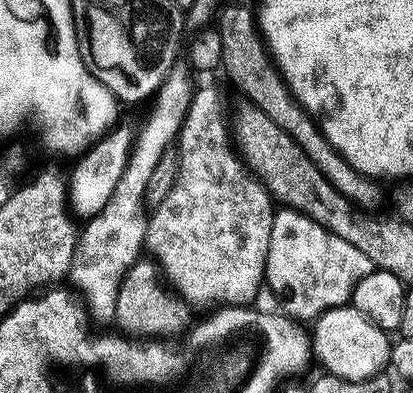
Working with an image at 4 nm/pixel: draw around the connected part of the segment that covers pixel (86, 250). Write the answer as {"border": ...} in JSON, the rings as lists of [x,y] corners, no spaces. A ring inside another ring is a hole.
{"border":[[[176,65],[172,68],[170,75],[154,96],[154,103],[156,102],[162,111],[153,112],[151,119],[144,123],[140,131],[137,131],[131,155],[127,158],[125,173],[121,173],[121,181],[117,181],[117,189],[113,189],[113,197],[109,197],[105,209],[90,216],[84,222],[87,224],[82,224],[79,244],[75,247],[75,256],[71,262],[69,279],[80,287],[84,295],[82,298],[96,320],[97,318],[110,320],[114,316],[121,281],[144,250],[149,218],[145,210],[149,177],[153,174],[153,169],[157,169],[157,161],[161,161],[161,153],[169,150],[178,136],[180,124],[171,115],[175,114],[176,117],[186,115],[191,104],[193,86],[191,87],[190,77],[192,76],[186,70],[183,72],[181,67]]]}

